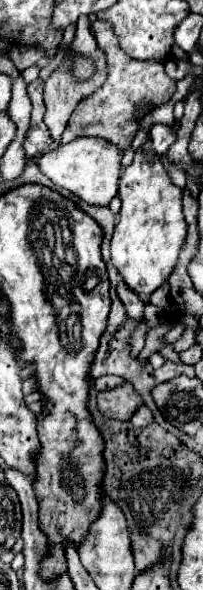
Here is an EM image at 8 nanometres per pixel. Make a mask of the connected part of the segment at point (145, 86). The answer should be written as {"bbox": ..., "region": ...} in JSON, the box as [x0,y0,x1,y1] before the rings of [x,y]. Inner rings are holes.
{"bbox":[62,18,176,154],"region":[[[96,18],[92,22],[92,32],[98,42],[98,48],[106,54],[108,76],[106,82],[94,94],[78,102],[66,124],[62,142],[66,144],[78,136],[100,136],[108,142],[114,142],[124,154],[130,148],[132,138],[140,130],[140,120],[152,110],[170,102],[172,94],[176,92],[176,82],[166,76],[162,62],[134,62],[132,58],[126,58],[126,54],[122,54],[118,46],[118,38],[110,22]]]}

